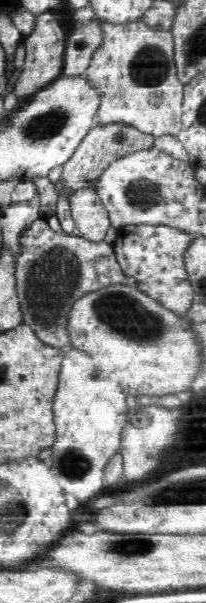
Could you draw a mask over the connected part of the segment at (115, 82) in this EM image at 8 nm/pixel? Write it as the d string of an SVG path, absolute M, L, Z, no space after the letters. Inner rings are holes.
M142 20L125 25L101 21L102 44L92 54L84 74L101 94L98 124L124 123L152 136L177 136L182 128L185 85L177 77L174 39L170 31L156 30Z

